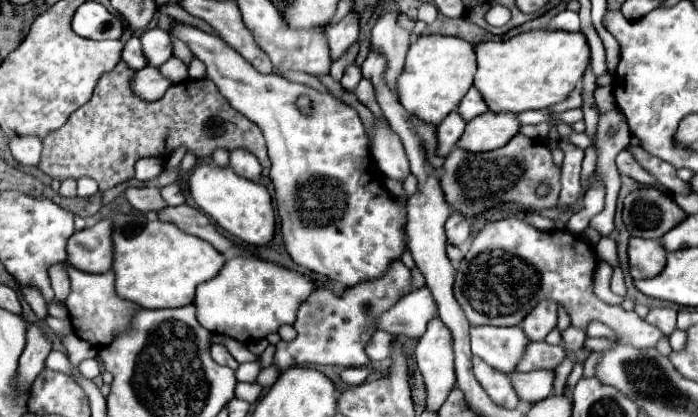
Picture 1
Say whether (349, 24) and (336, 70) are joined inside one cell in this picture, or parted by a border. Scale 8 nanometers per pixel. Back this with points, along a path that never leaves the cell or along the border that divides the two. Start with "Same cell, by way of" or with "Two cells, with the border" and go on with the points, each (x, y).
Two cells, with the border (333, 62), (336, 61), (336, 59), (342, 57), (342, 55), (345, 55), (354, 46), (354, 43), (360, 41)

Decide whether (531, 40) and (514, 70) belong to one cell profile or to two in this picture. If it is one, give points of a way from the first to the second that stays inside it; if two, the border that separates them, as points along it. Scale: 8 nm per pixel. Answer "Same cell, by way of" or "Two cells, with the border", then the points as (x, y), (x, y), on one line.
Same cell, by way of (519, 55)

